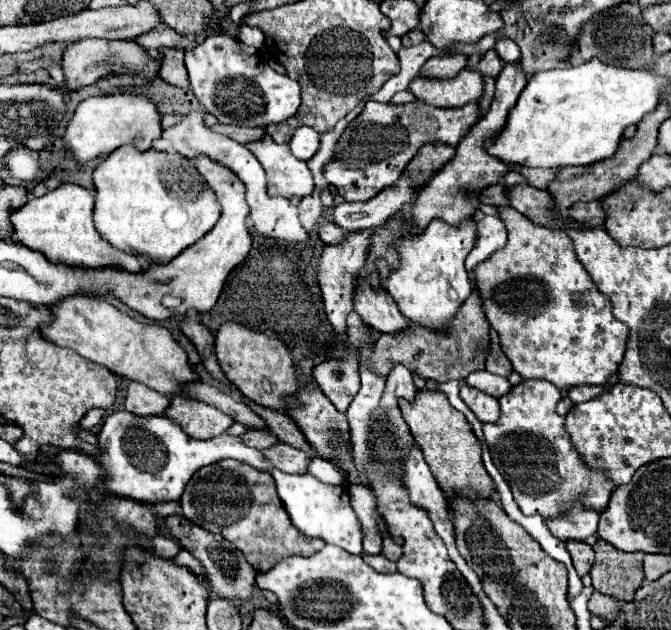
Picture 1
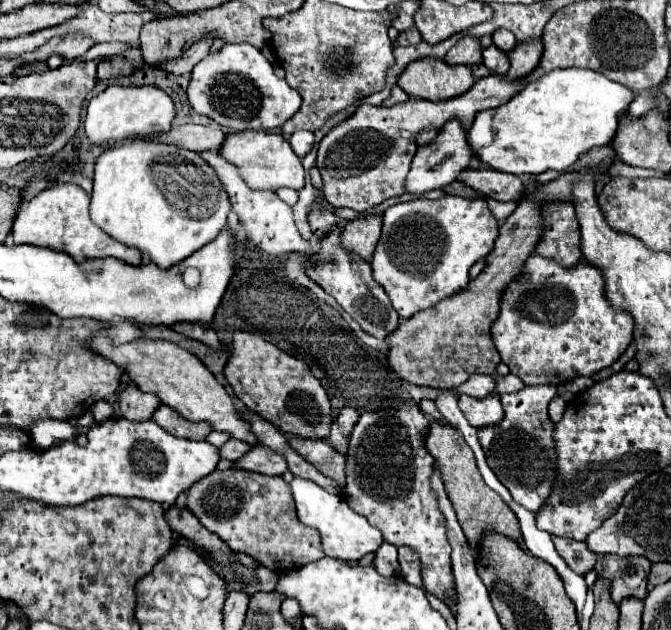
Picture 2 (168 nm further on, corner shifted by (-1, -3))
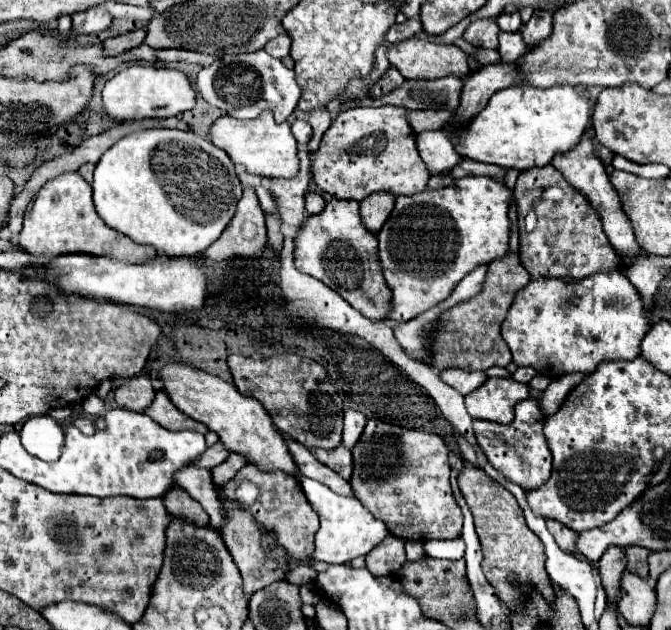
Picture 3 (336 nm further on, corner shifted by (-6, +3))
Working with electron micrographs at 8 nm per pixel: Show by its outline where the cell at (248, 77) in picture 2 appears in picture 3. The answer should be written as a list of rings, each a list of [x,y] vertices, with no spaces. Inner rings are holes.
[[[264,49],[216,59],[210,67],[204,67],[198,73],[196,91],[210,105],[236,119],[254,119],[262,113],[262,109],[272,109],[278,123],[286,121],[294,113],[300,99],[300,85],[296,83],[294,71],[288,69],[280,59],[270,57]]]

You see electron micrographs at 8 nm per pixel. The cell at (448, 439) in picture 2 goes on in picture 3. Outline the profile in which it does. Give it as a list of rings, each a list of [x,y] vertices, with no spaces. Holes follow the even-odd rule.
[[[464,463],[464,471],[458,477],[458,485],[474,515],[476,531],[484,553],[482,569],[508,613],[524,613],[524,605],[530,599],[532,591],[538,591],[548,603],[554,603],[556,593],[544,567],[546,555],[542,549],[542,541],[538,541],[538,537],[530,533],[524,521],[524,513],[514,501],[512,493],[492,481],[482,469],[472,467],[470,463]]]

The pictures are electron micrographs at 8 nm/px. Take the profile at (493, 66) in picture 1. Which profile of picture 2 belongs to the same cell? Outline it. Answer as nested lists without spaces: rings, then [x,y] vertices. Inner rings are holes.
[[[491,45],[489,49],[483,51],[483,63],[489,67],[491,73],[495,75],[505,75],[509,69],[509,59],[503,51],[499,51],[495,45]]]

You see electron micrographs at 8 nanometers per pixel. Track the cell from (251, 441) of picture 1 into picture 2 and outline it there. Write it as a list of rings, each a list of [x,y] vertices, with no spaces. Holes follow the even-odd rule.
[[[229,439],[223,447],[221,447],[221,457],[223,459],[241,459],[253,445],[239,441],[239,439]]]

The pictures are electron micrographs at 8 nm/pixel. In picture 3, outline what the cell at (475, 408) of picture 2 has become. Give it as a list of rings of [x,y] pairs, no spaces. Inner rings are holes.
[[[490,377],[482,387],[466,395],[466,409],[472,419],[488,419],[508,425],[514,419],[514,405],[530,397],[530,387],[512,377]]]

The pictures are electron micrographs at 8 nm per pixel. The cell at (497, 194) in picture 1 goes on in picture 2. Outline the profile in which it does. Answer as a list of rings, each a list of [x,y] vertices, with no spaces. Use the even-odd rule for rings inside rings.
[[[453,181],[451,185],[443,187],[443,191],[445,191],[447,195],[457,195],[457,197],[483,197],[483,195],[475,193],[473,189],[469,189],[469,187],[467,187],[465,183],[461,183],[461,181]]]

